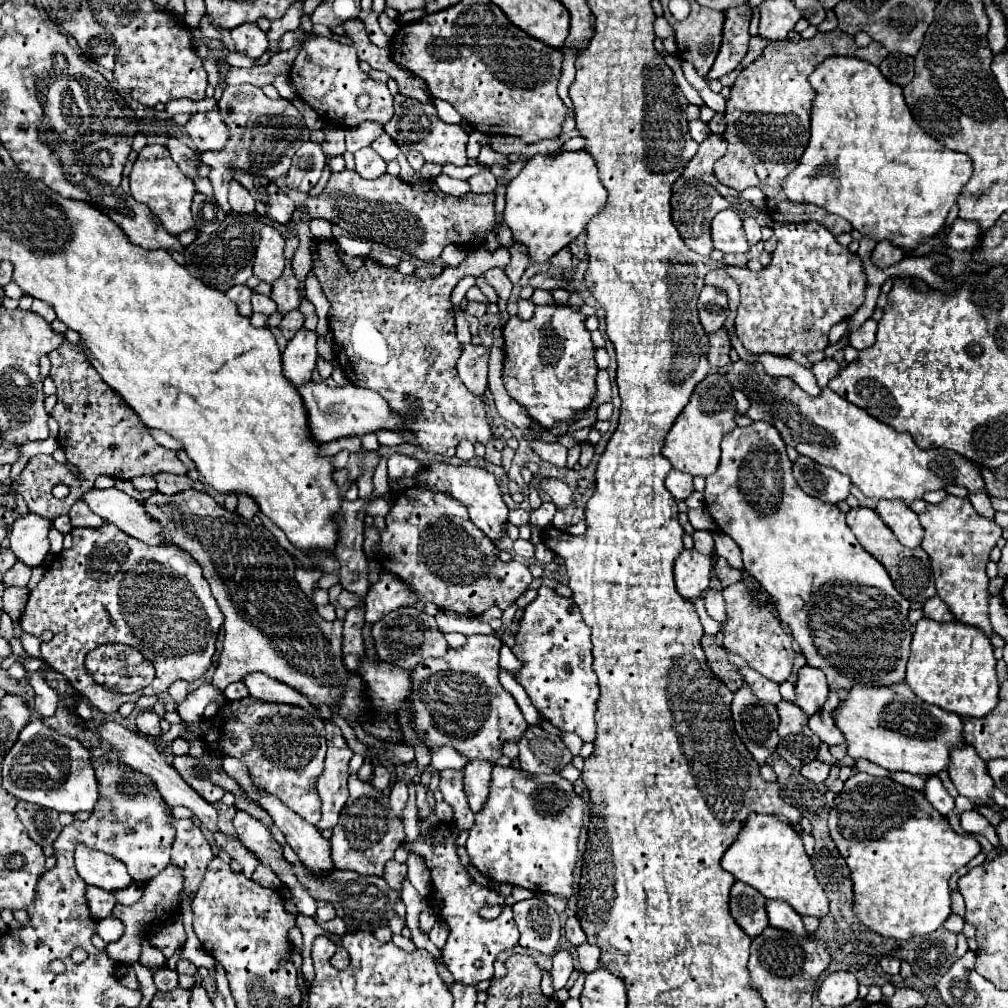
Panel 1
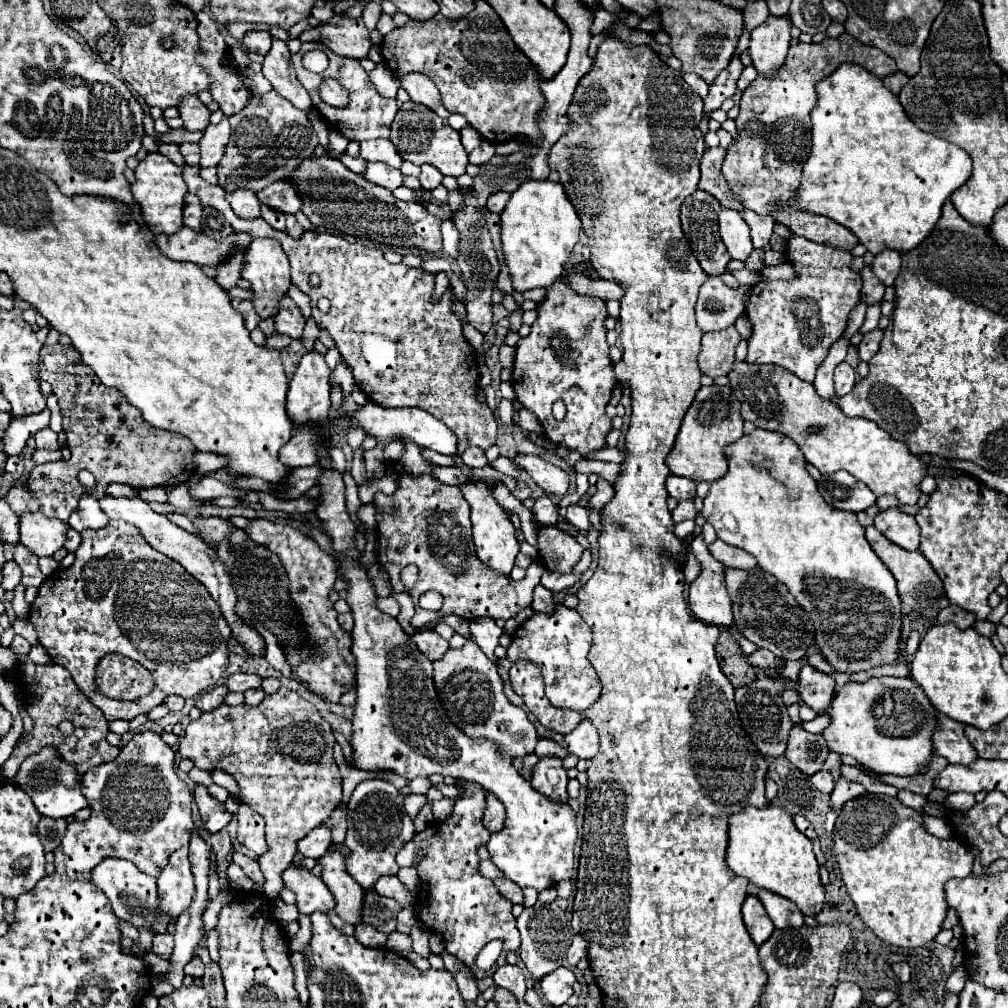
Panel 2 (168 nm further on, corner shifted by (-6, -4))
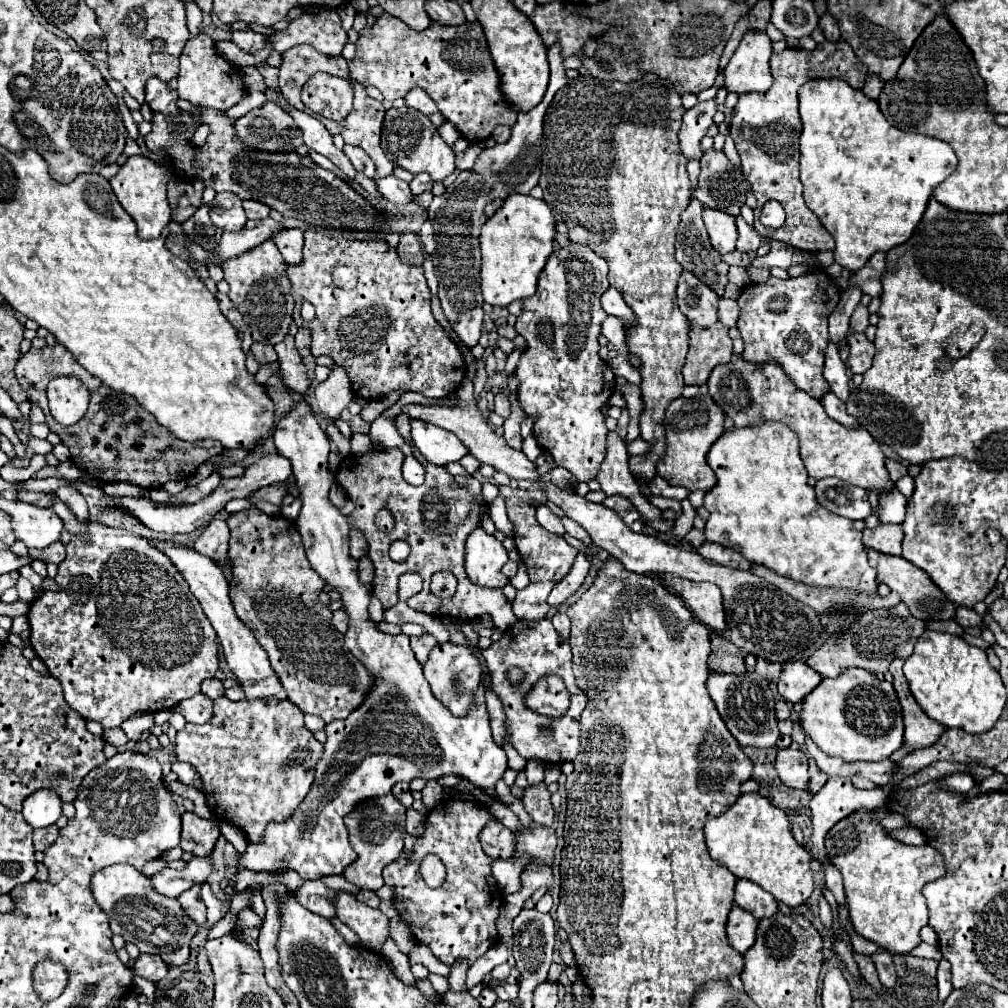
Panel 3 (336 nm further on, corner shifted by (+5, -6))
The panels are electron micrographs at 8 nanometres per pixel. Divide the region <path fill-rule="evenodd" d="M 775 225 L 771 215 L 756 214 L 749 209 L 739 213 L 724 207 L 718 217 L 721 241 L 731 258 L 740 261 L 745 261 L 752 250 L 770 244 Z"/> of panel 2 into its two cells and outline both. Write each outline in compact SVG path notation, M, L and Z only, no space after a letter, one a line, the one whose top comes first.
M723 208L718 217L719 234L727 252L735 260L745 261L754 250L749 225L742 213Z
M743 209L742 217L749 225L754 249L763 249L770 244L776 225L775 219L771 218L771 215L760 215L749 209Z

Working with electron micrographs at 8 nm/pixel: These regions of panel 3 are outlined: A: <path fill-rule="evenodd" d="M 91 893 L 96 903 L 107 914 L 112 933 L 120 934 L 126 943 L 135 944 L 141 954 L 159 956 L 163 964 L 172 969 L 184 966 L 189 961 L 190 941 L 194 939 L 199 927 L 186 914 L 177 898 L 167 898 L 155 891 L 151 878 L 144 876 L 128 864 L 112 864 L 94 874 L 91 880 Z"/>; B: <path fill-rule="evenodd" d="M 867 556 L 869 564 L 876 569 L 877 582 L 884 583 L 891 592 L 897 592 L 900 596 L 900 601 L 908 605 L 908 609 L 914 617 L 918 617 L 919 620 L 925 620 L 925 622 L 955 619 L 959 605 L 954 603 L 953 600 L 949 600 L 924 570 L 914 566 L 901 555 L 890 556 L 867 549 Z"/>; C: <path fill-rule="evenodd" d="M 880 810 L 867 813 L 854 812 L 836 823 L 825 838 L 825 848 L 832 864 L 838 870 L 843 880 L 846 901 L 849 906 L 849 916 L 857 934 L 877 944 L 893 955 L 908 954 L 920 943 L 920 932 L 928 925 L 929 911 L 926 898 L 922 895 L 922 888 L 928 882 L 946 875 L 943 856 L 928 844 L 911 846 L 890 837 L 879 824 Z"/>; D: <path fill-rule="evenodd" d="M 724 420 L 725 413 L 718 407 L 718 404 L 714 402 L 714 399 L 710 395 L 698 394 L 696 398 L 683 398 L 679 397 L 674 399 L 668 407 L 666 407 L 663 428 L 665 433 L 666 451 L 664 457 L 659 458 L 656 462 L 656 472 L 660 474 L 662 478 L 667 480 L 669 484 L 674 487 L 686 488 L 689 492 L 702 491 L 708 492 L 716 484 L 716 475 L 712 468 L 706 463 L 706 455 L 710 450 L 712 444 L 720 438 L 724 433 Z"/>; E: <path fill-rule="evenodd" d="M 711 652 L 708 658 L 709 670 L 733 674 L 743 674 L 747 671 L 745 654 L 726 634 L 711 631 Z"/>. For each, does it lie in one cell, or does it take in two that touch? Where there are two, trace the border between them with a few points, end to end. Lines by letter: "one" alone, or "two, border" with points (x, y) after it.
A: one
B: one
C: one
D: one
E: one

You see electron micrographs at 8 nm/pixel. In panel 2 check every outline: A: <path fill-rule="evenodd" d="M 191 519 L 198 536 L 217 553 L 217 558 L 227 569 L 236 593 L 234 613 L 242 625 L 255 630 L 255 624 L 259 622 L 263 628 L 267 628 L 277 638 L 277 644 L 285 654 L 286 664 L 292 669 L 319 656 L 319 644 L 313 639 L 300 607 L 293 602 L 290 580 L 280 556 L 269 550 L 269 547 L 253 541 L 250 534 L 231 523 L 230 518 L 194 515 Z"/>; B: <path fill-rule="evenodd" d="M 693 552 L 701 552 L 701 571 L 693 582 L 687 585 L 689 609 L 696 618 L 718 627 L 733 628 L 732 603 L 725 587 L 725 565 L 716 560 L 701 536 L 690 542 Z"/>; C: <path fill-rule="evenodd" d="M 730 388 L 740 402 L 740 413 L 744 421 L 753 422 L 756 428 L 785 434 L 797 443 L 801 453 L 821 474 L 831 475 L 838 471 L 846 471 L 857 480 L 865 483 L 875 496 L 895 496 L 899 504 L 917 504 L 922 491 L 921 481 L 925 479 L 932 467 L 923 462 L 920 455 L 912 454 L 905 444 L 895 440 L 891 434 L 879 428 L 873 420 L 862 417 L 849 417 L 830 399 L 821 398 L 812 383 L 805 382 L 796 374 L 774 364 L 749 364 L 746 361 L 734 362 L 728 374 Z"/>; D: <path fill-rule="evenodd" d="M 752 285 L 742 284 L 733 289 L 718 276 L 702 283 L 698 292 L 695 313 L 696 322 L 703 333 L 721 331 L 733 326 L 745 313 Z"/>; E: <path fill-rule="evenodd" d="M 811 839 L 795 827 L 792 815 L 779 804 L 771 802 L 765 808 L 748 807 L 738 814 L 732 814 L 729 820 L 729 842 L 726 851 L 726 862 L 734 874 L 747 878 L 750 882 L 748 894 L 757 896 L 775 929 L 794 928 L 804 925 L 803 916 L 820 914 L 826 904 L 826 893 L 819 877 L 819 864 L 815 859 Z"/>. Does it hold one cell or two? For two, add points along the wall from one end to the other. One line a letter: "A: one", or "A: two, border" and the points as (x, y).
A: one
B: one
C: one
D: one
E: two, border (750, 885), (787, 897), (803, 915)

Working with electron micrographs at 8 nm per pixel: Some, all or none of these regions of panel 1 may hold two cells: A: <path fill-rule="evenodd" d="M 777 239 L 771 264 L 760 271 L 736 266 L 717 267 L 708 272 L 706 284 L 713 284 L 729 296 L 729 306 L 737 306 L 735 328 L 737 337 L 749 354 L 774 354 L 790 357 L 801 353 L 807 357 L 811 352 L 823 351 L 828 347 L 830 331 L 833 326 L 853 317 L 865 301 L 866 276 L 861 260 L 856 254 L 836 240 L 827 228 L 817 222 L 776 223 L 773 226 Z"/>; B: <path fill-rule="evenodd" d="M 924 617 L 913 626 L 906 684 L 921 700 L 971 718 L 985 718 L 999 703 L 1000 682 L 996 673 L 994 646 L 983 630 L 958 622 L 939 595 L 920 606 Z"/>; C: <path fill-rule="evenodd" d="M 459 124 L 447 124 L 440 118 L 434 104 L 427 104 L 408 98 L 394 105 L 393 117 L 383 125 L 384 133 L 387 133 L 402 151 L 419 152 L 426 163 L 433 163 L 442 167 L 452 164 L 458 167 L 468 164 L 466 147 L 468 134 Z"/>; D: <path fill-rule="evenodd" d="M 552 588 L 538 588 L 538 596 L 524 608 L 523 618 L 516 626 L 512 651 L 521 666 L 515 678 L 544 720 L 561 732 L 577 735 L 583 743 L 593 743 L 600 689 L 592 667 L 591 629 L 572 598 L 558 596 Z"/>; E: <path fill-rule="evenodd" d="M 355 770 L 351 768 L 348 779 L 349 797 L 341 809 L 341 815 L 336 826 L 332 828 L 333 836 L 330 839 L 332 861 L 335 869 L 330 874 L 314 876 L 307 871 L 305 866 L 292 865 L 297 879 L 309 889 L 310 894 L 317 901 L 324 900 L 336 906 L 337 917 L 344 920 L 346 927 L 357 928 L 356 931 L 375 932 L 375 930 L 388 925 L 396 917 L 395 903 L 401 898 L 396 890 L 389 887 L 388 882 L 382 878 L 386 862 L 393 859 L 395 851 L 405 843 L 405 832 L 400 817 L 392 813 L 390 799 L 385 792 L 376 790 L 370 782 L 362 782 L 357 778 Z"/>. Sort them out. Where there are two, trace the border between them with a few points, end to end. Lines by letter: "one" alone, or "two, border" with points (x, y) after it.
A: two, border (724, 267), (737, 283), (739, 291), (737, 305)
B: two, border (924, 617), (930, 617), (938, 621), (956, 619)
C: one
D: one
E: two, border (335, 869), (348, 869), (365, 875), (381, 877)

